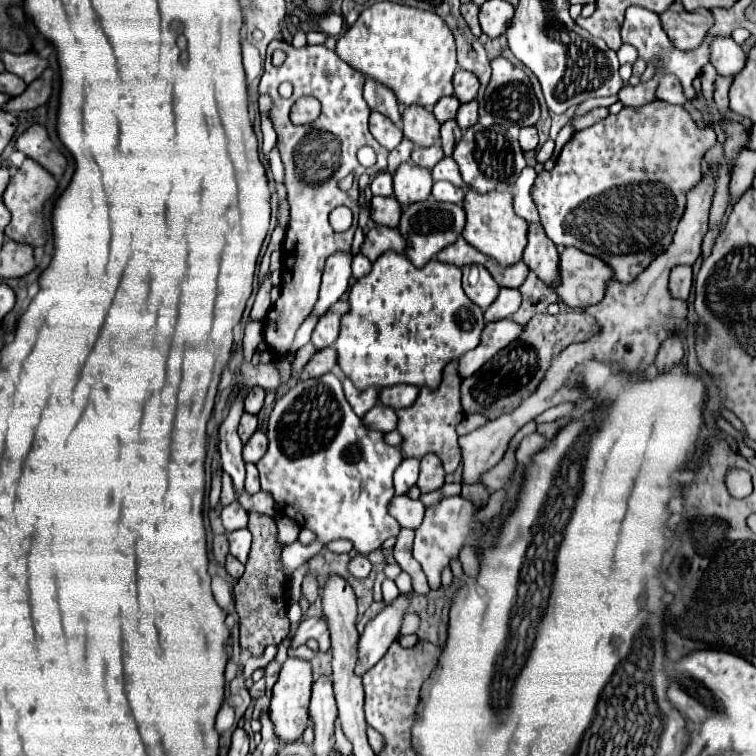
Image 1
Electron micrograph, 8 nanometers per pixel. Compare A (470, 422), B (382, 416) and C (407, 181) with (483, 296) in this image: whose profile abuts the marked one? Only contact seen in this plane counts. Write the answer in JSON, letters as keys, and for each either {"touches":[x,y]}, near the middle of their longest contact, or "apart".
{"A":"apart","B":"apart","C":"apart"}

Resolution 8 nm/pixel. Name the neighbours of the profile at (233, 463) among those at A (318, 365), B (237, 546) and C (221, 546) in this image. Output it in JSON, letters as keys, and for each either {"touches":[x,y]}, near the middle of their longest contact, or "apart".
{"A":"apart","B":"apart","C":"apart"}

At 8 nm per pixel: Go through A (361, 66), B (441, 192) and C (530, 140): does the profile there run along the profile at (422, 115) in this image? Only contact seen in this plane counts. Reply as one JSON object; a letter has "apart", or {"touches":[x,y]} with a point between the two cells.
{"A":{"touches":[413,104]},"B":"apart","C":"apart"}

